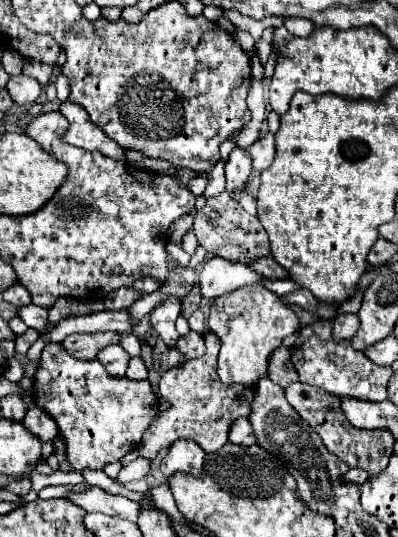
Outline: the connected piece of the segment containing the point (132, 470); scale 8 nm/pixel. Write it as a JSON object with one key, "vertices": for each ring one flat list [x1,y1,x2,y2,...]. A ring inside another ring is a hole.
{"vertices":[[137,457,133,463,125,465,125,467,119,471,117,481,119,481,119,483,129,483,129,481,133,481,133,479,143,479,143,477,147,477,149,469,151,469,151,461]]}

